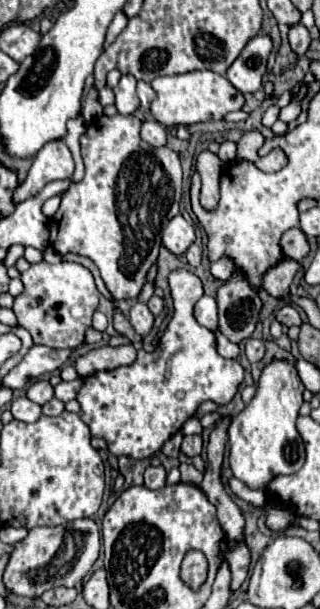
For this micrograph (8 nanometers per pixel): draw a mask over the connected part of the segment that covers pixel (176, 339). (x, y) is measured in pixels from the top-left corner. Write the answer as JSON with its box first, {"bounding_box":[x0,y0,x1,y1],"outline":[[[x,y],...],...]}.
{"bounding_box":[77,270,243,460],"outline":[[[175,270],[169,276],[169,286],[175,314],[155,352],[137,352],[137,360],[131,366],[95,372],[85,378],[77,394],[81,420],[93,436],[107,442],[109,452],[115,456],[131,456],[137,460],[155,456],[205,400],[227,404],[243,382],[241,364],[219,356],[215,332],[199,326],[193,316],[193,306],[203,296],[201,280],[189,270]]]}

